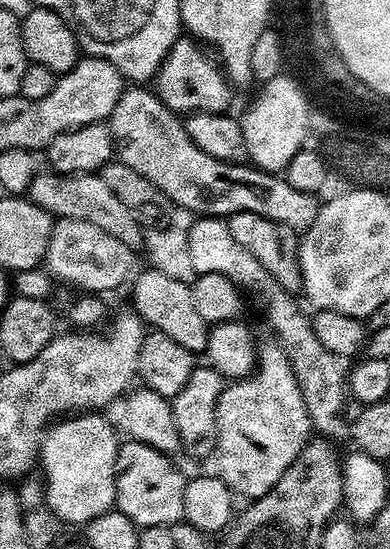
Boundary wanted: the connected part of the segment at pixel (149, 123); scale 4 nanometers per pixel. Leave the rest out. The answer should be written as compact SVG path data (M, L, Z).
M125 88L118 104L114 104L112 117L106 124L112 130L112 144L114 154L119 161L130 164L134 172L146 176L150 184L154 184L166 196L170 196L173 207L189 210L192 216L207 216L209 218L224 218L229 214L238 212L254 212L258 216L266 216L275 222L286 224L291 230L303 232L314 224L318 216L321 203L317 195L298 192L298 188L290 188L290 184L282 176L275 173L258 170L251 164L238 162L223 162L214 160L214 156L206 156L194 140L190 140L187 125L182 121L181 115L175 114L155 93L148 88Z

